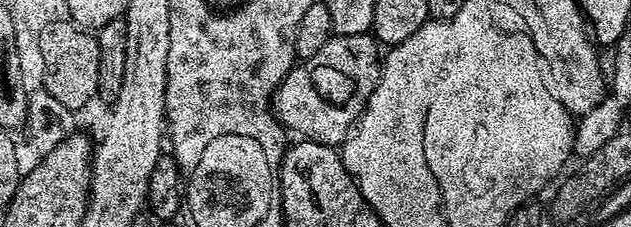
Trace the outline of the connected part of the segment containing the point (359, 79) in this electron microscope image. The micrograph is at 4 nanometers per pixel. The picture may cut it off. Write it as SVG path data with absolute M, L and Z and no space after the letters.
M338 34L329 38L327 44L323 44L323 48L315 52L315 56L294 65L292 72L280 82L276 92L273 93L271 109L286 131L293 133L294 130L302 139L318 142L324 146L340 147L356 127L365 110L367 100L381 75L382 61L383 54L376 38L369 34L356 34L355 36Z

